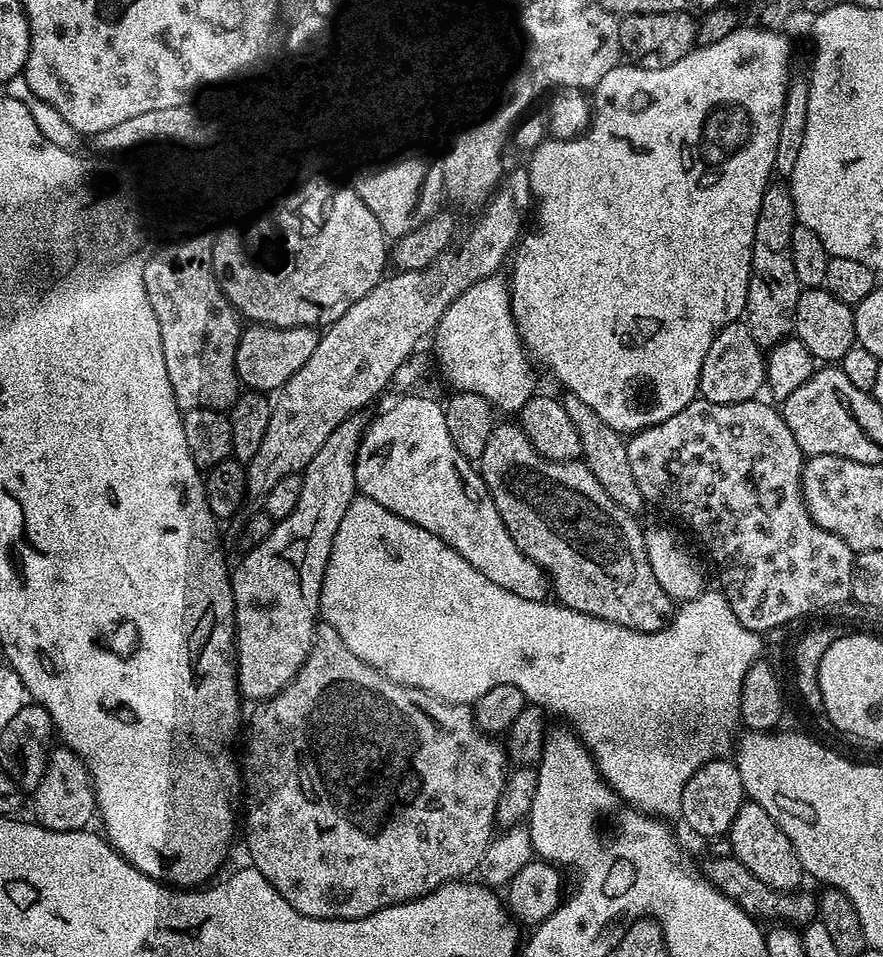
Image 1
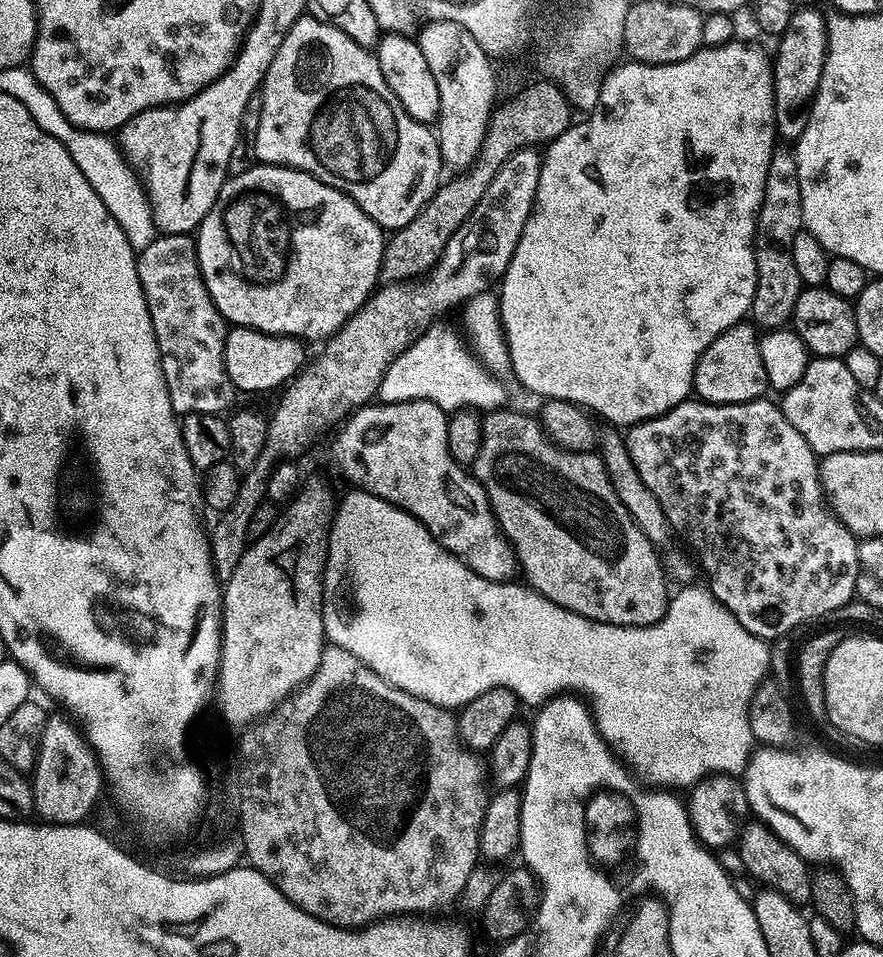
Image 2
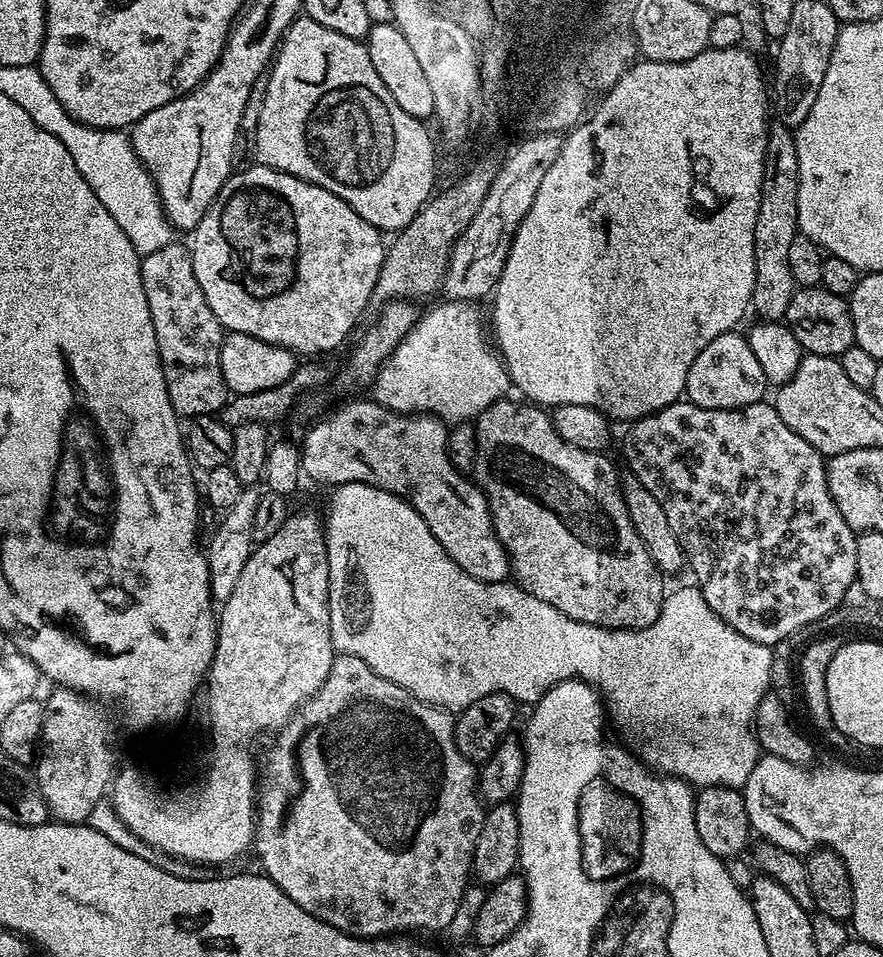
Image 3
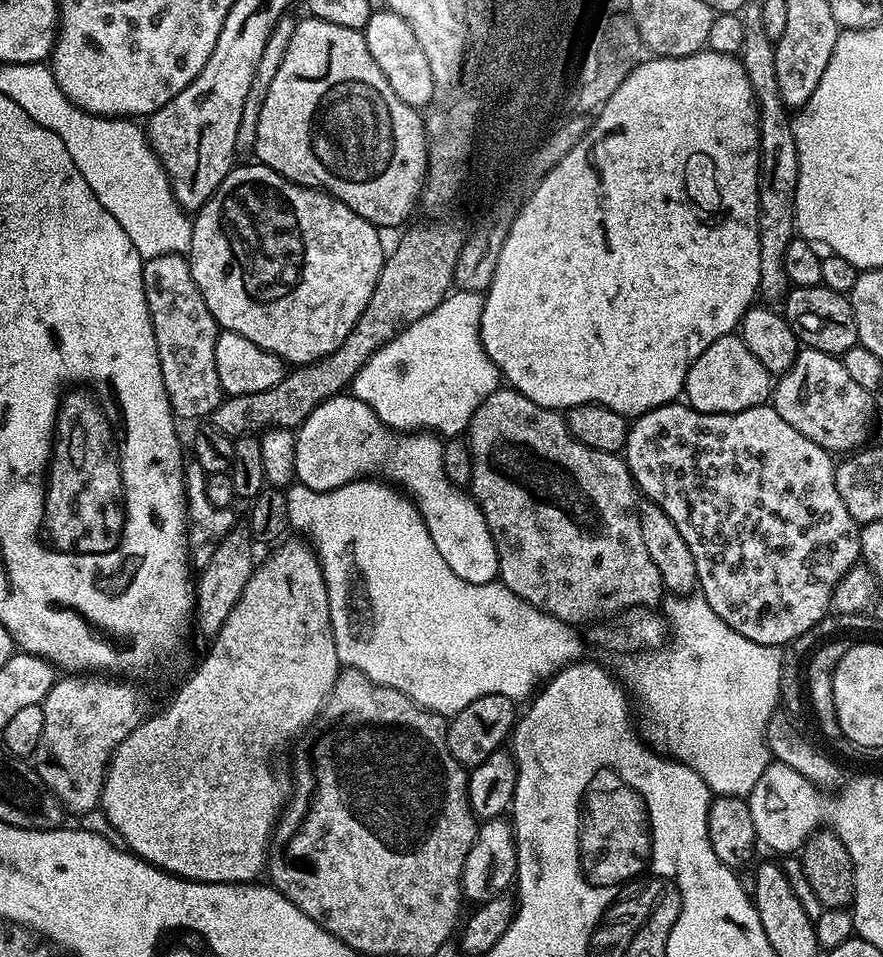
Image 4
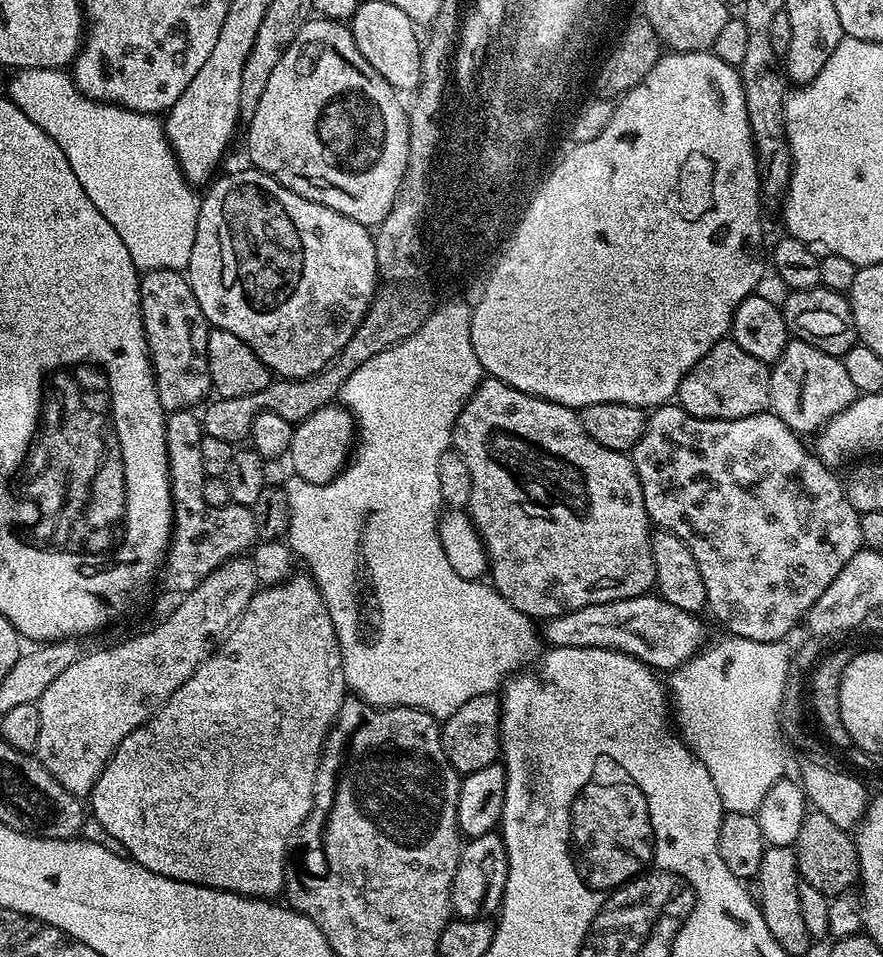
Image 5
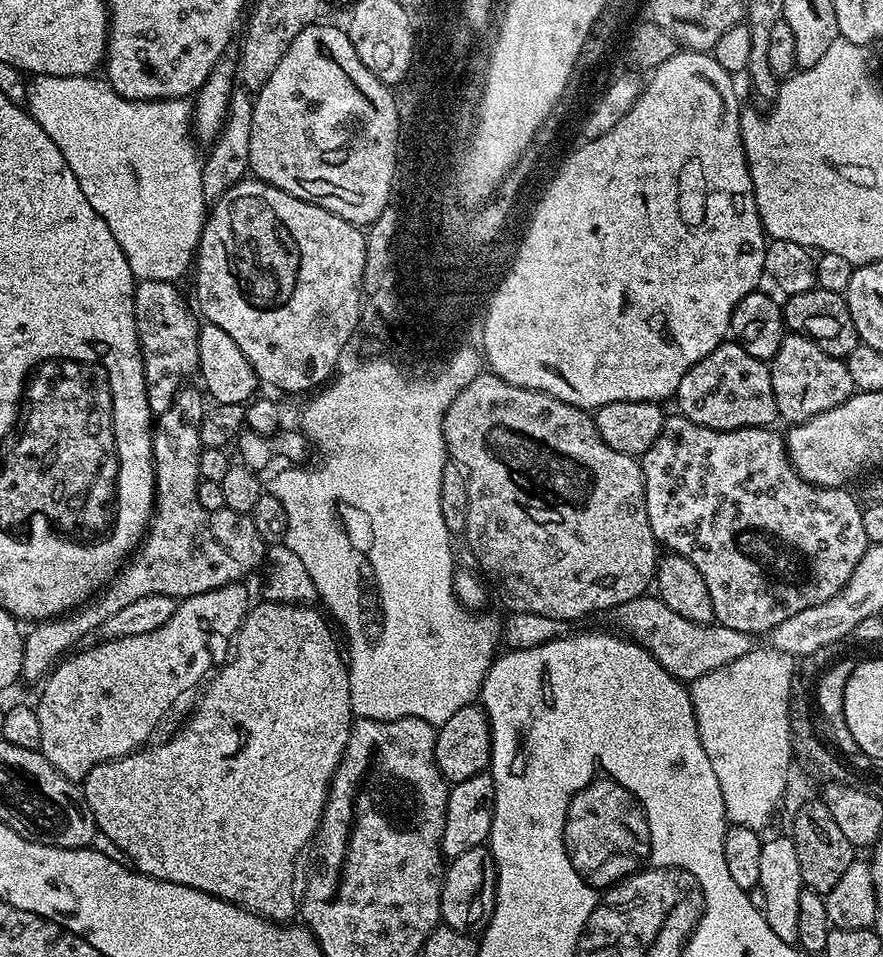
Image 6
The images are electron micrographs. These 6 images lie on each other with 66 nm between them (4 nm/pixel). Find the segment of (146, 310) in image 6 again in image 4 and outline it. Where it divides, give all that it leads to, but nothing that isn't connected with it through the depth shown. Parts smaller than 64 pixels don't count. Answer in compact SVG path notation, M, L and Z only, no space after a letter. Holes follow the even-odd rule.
M164 254L158 258L145 260L144 289L146 306L150 310L150 322L154 326L154 338L158 346L158 362L162 366L162 382L166 386L173 417L181 421L182 419L199 421L201 418L211 417L212 411L226 396L218 382L218 366L214 362L218 325L214 314L210 314L206 306L206 298L202 298L202 290L198 290L198 282L194 282L194 274L188 265L187 255Z

